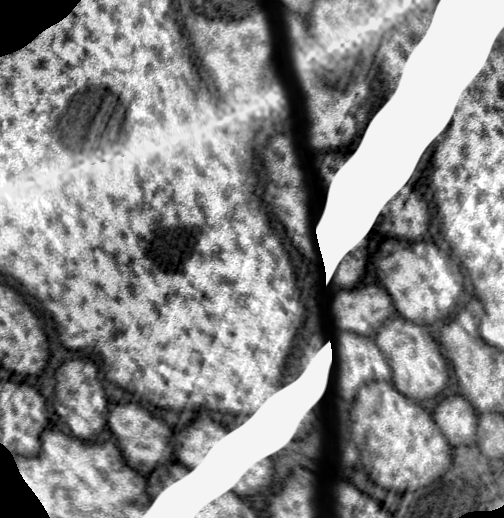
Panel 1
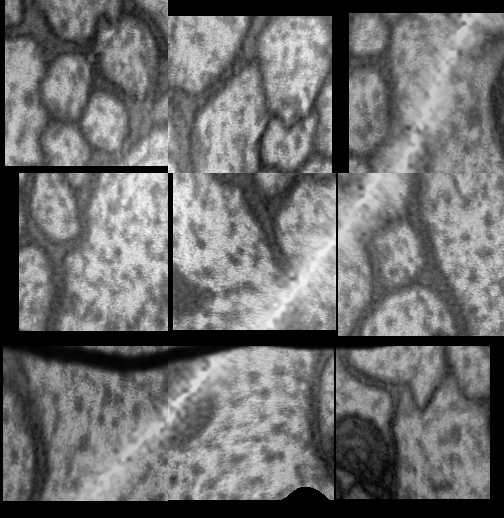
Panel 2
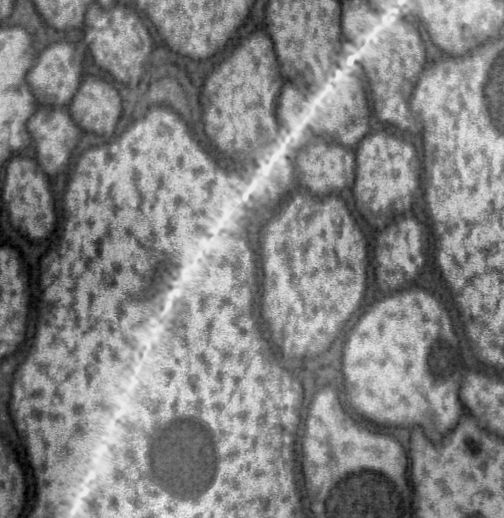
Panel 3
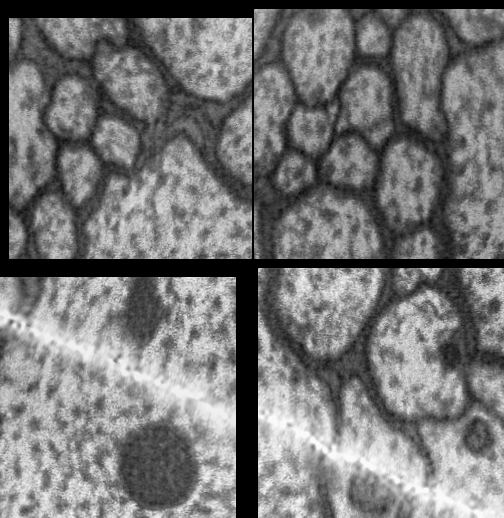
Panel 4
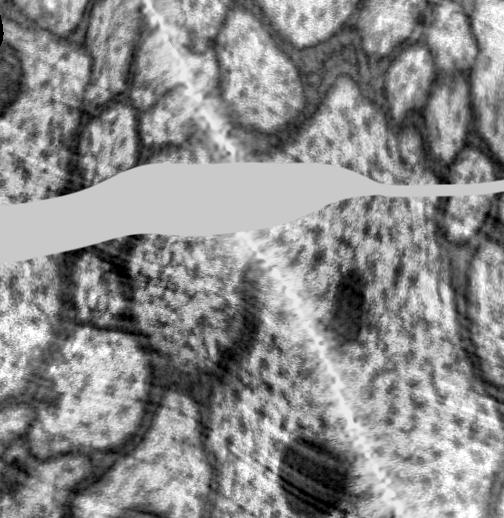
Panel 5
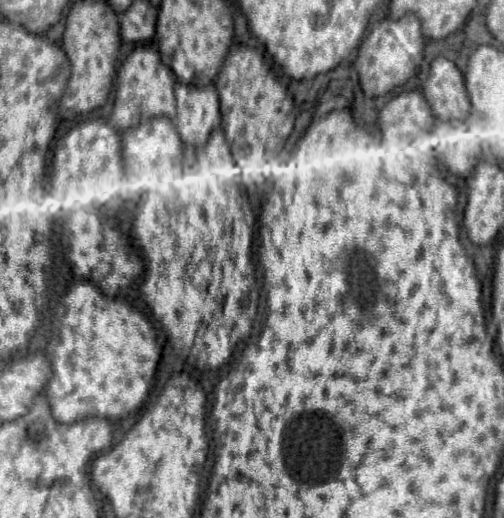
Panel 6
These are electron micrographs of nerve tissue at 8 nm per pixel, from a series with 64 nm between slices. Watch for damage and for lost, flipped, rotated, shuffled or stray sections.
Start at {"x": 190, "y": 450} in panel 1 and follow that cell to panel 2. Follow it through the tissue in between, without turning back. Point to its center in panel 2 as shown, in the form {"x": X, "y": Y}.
{"x": 104, "y": 124}

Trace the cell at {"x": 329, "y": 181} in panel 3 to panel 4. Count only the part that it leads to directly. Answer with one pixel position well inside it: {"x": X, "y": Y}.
{"x": 351, "y": 164}

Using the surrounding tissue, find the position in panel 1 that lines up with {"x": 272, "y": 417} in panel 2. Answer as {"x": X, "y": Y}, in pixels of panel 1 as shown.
{"x": 155, "y": 63}

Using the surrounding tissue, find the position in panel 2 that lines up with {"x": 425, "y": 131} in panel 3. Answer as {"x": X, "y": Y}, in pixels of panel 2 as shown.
{"x": 431, "y": 154}

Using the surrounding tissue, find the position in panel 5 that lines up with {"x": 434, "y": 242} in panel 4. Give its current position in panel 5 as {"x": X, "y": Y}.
{"x": 80, "y": 267}

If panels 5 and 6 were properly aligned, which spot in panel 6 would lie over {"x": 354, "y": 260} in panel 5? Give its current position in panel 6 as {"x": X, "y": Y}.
{"x": 359, "y": 242}

